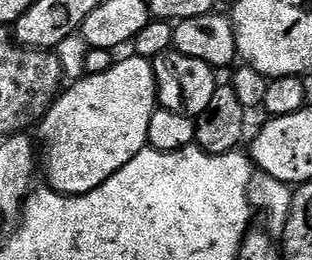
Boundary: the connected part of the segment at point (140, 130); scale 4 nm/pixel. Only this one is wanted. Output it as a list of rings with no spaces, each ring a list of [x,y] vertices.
[[[130,56],[122,60],[114,61],[113,66],[107,68],[106,71],[99,72],[97,75],[88,75],[83,77],[82,82],[77,82],[73,87],[66,89],[64,93],[58,97],[51,109],[45,114],[39,123],[41,129],[41,142],[39,138],[39,146],[45,149],[45,158],[43,154],[43,174],[49,177],[48,185],[56,190],[59,194],[86,194],[95,188],[99,188],[99,184],[103,184],[107,180],[111,180],[111,176],[115,176],[115,172],[119,172],[119,168],[123,168],[127,164],[131,164],[131,160],[135,160],[135,156],[139,156],[141,150],[149,146],[149,137],[147,136],[147,128],[151,128],[151,116],[159,109],[157,100],[157,81],[155,80],[155,72],[150,59],[140,58],[138,56]]]

